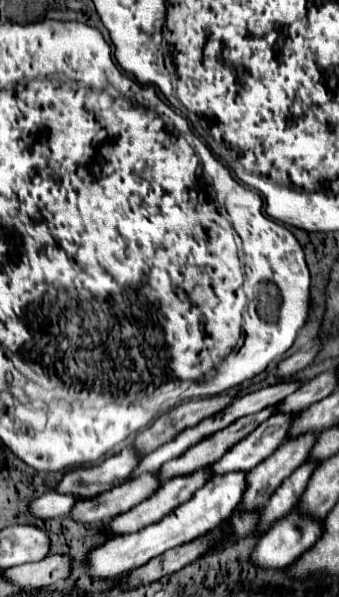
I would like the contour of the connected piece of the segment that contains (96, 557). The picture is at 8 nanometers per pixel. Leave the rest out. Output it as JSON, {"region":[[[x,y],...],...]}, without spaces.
{"region":[[[227,473],[227,477],[211,477],[201,489],[193,493],[193,497],[165,515],[159,523],[145,527],[143,531],[131,535],[117,535],[101,543],[99,547],[87,553],[87,573],[91,579],[115,579],[137,565],[145,565],[149,559],[163,555],[167,549],[177,545],[185,545],[211,529],[219,527],[229,515],[237,509],[241,495],[245,489],[245,473]]]}

